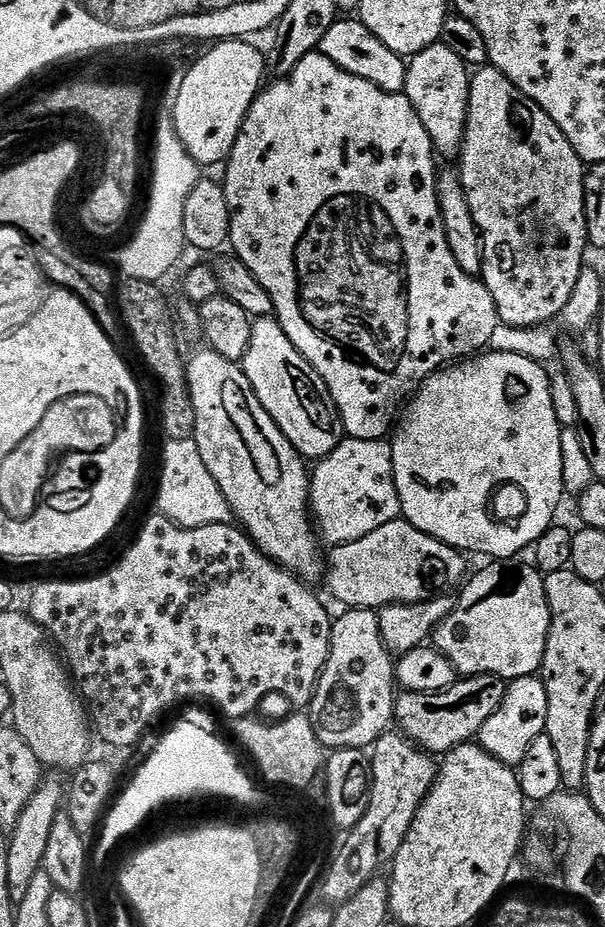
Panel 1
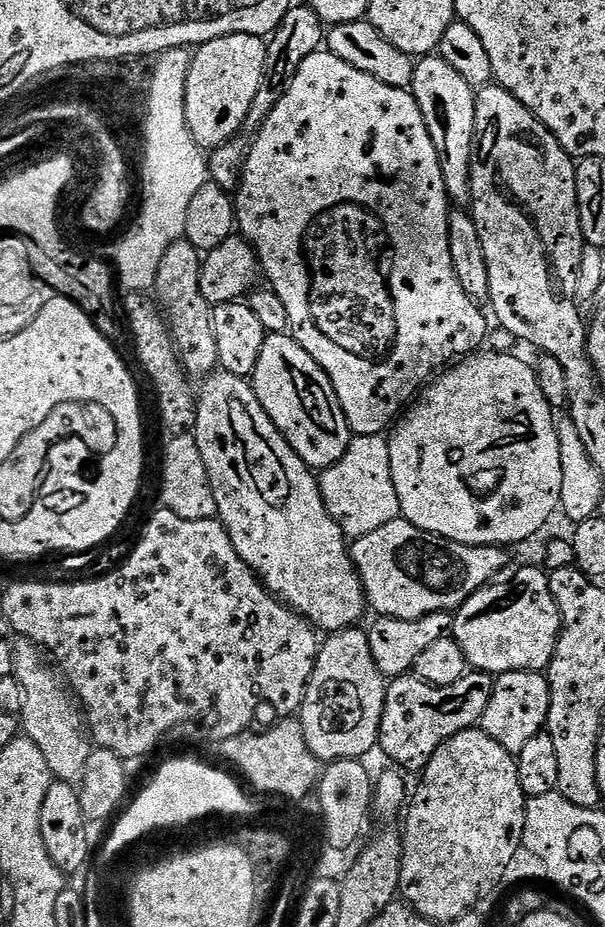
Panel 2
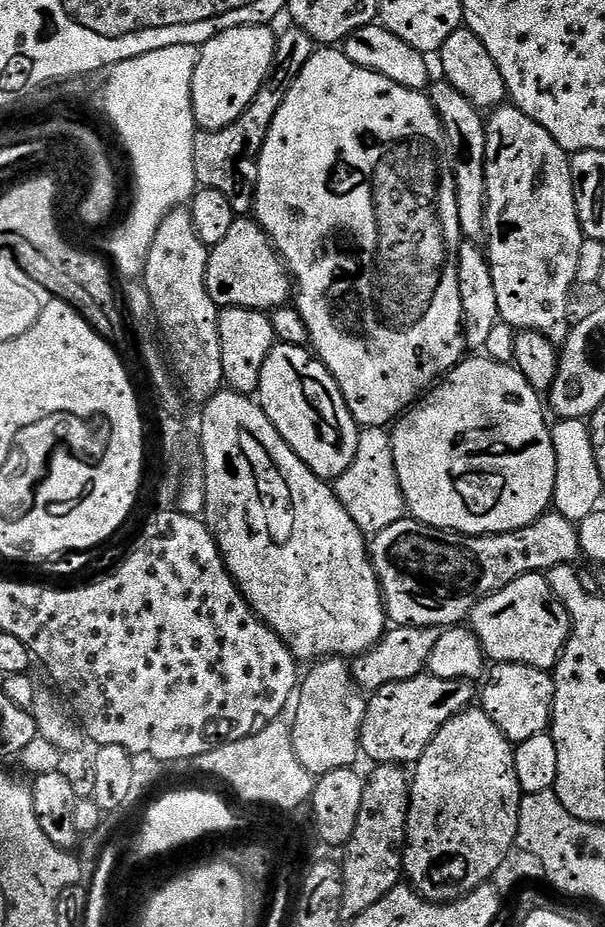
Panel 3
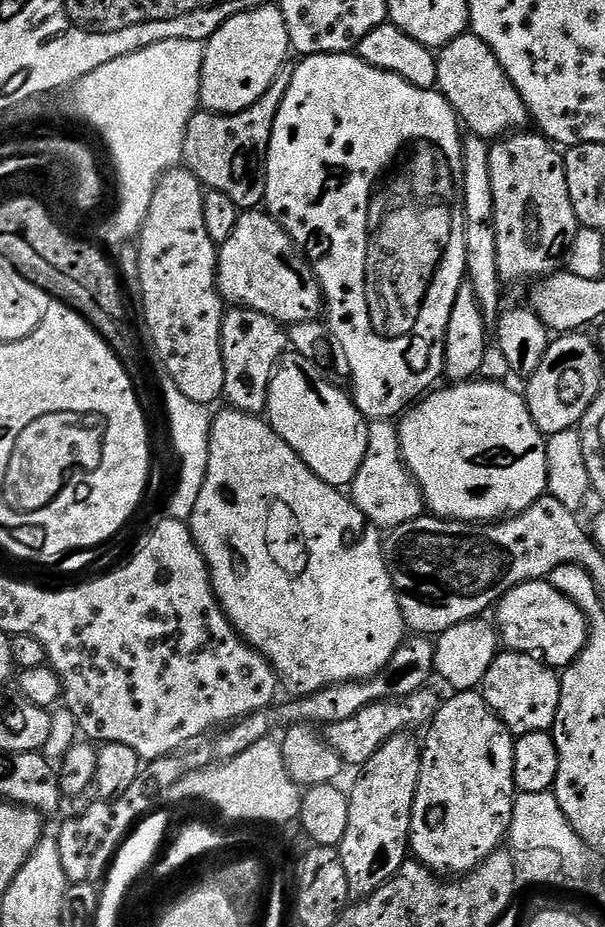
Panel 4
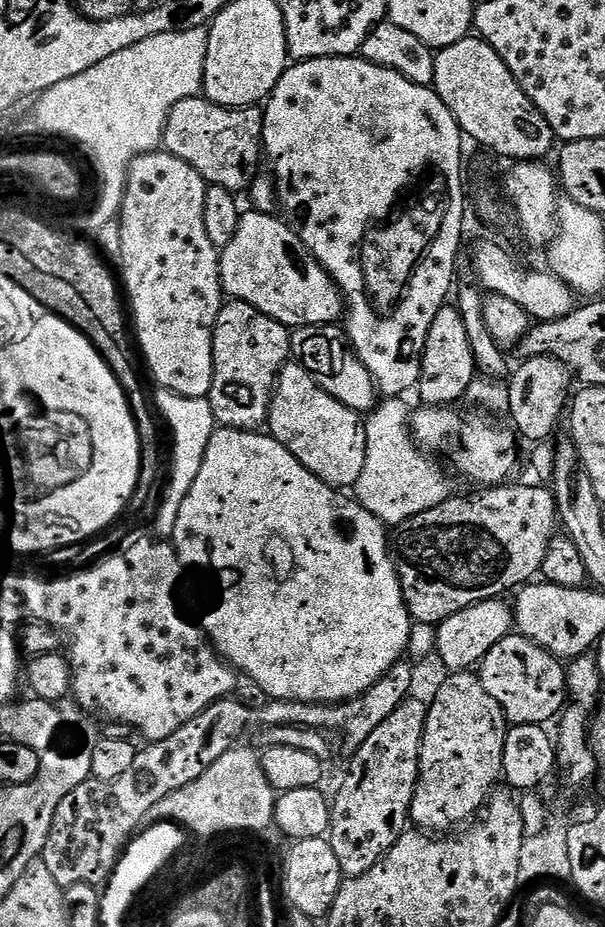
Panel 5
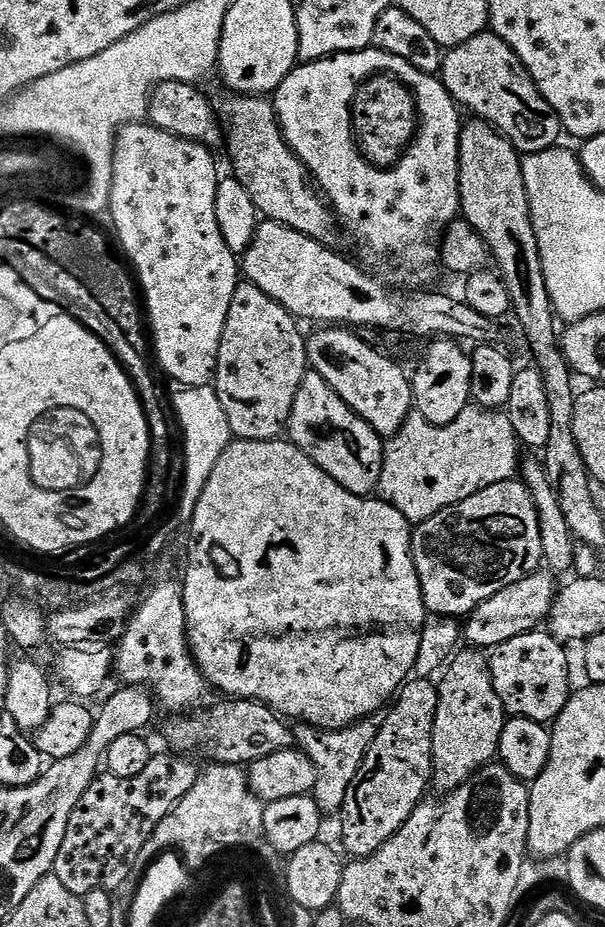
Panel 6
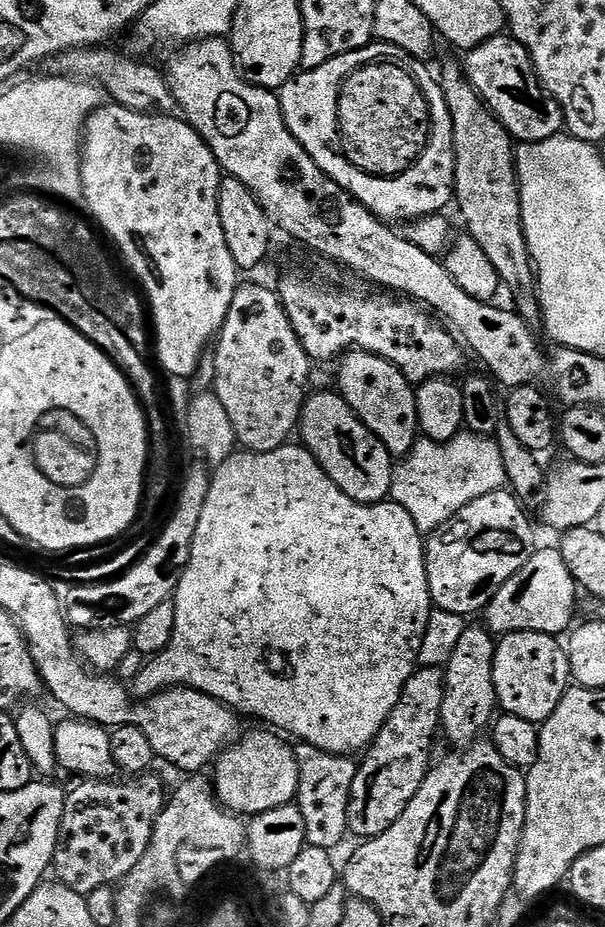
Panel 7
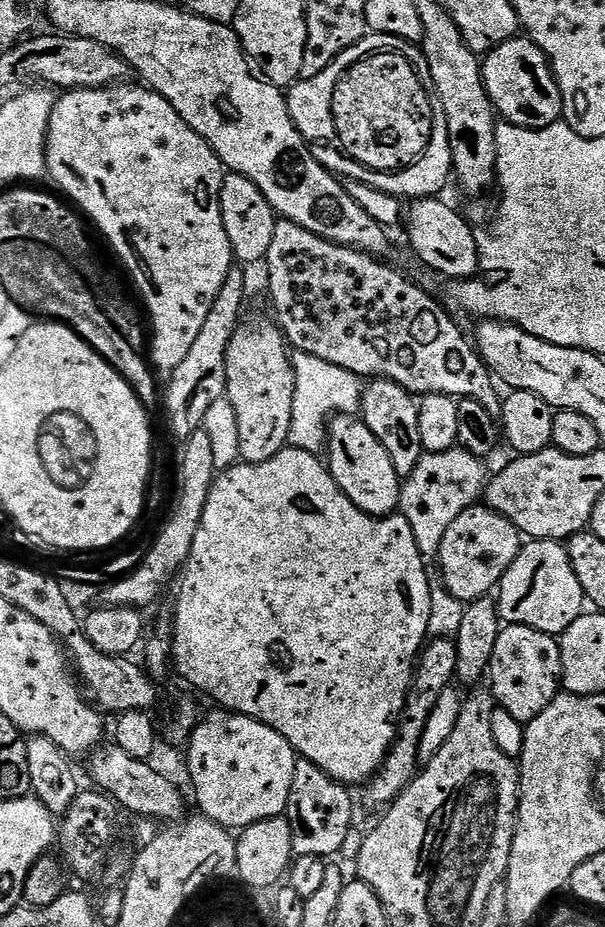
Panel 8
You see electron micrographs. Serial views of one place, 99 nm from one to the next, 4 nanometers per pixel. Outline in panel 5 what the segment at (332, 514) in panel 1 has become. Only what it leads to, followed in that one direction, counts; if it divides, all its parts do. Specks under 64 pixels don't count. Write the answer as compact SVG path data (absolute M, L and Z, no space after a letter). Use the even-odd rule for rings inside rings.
M388 398L377 403L367 417L364 429L368 439L366 466L354 485L355 499L385 526L407 524L410 518L434 510L453 495L444 472L422 451L410 427L410 408L400 398Z

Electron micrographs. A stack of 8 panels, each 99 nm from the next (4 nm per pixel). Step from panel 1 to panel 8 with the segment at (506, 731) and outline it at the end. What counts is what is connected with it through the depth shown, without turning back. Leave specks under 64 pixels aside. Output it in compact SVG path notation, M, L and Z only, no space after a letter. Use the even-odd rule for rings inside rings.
M521 624L501 627L498 642L494 642L492 664L487 671L490 680L492 676L492 697L499 707L525 722L538 718L538 714L542 714L542 710L546 710L546 706L550 706L550 702L560 695L563 674L557 637Z

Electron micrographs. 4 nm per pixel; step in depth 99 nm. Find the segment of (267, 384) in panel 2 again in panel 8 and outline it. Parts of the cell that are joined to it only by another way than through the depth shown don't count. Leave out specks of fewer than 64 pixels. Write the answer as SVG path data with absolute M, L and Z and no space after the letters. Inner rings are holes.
M350 414L331 417L326 437L326 463L337 486L354 506L358 506L358 510L371 516L390 516L399 509L402 478L394 470L386 446L374 438L363 419Z

